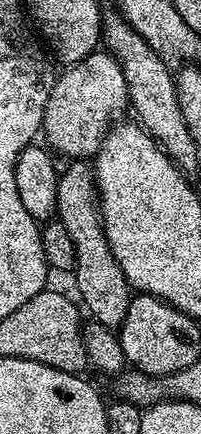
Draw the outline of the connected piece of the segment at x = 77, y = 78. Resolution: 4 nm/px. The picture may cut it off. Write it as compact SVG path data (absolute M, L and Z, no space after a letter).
M94 50L90 56L77 64L68 65L64 71L62 76L54 79L53 88L49 91L41 123L43 140L45 136L44 143L58 157L91 158L101 148L105 133L114 119L112 116L120 108L130 107L129 86L123 78L119 62L104 50Z

